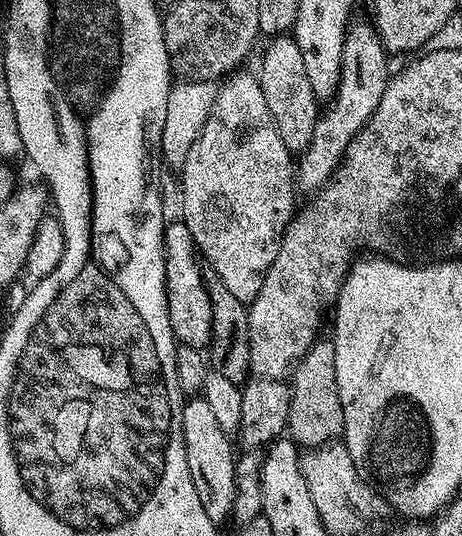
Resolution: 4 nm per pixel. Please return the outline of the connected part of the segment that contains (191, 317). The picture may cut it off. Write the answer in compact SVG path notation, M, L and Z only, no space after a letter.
M175 221L175 223L168 222L163 228L163 252L165 253L165 286L167 287L167 308L169 309L169 325L173 329L176 340L184 347L197 347L200 349L206 348L211 341L211 326L213 325L213 309L209 301L209 293L207 286L203 284L204 268L201 266L201 256L193 241L193 233L189 233L189 225L185 225L182 221Z

